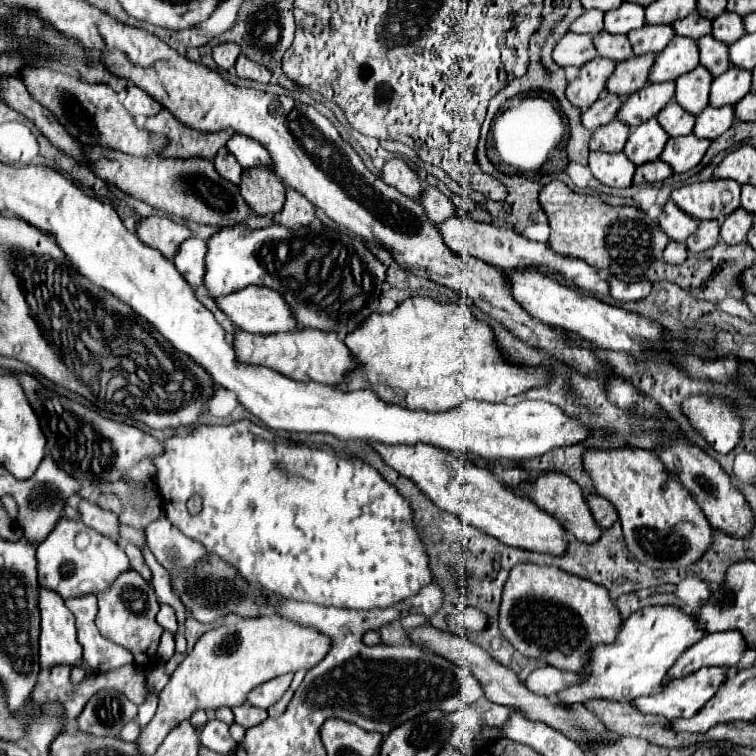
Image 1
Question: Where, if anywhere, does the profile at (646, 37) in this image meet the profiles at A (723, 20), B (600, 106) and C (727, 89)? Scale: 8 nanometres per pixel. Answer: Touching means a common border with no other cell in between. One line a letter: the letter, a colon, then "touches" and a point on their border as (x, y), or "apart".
A: apart
B: apart
C: apart

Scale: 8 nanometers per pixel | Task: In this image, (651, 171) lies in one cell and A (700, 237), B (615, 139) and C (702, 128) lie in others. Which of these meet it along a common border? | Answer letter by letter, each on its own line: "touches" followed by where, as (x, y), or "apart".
A: apart
B: apart
C: apart

